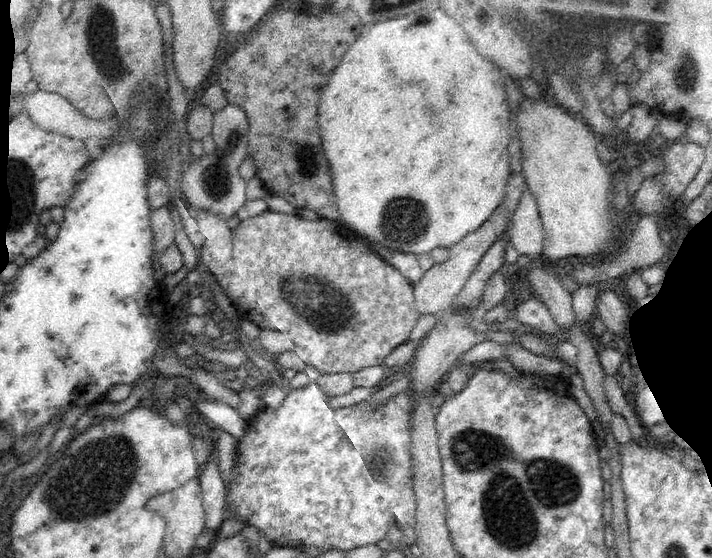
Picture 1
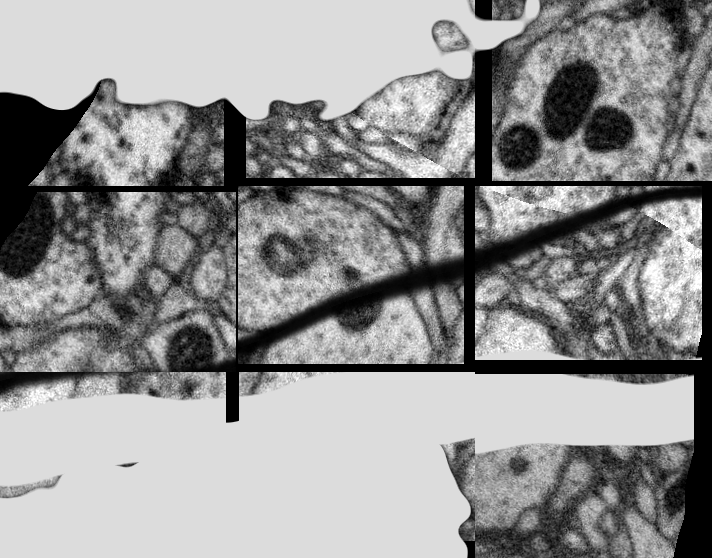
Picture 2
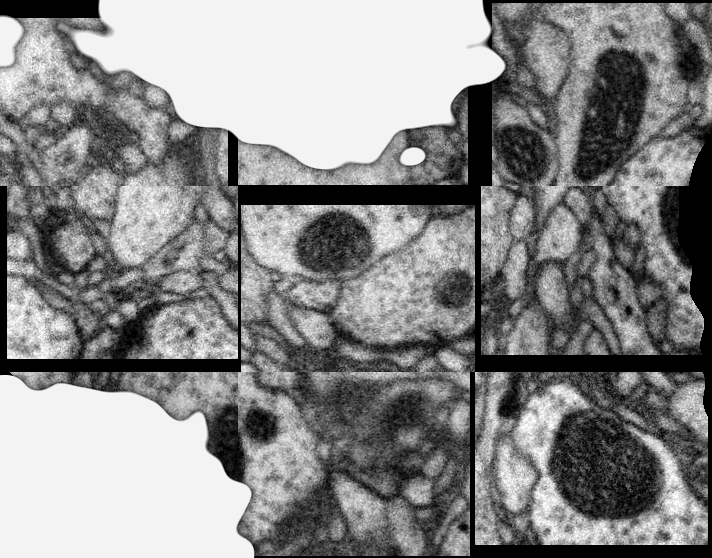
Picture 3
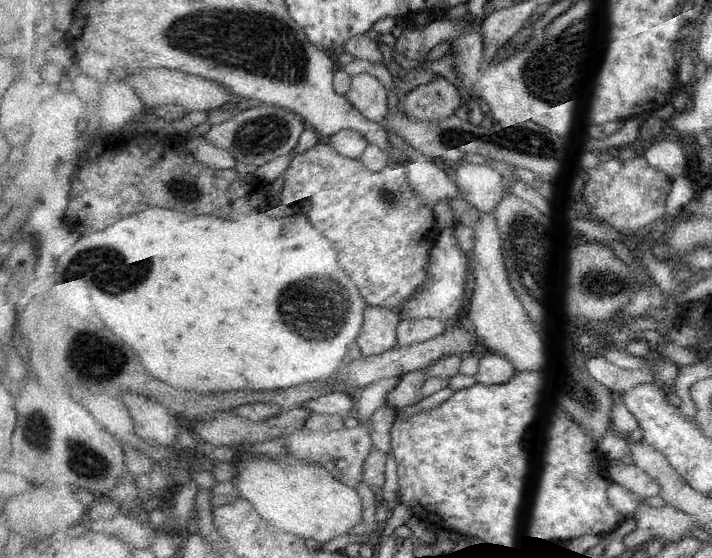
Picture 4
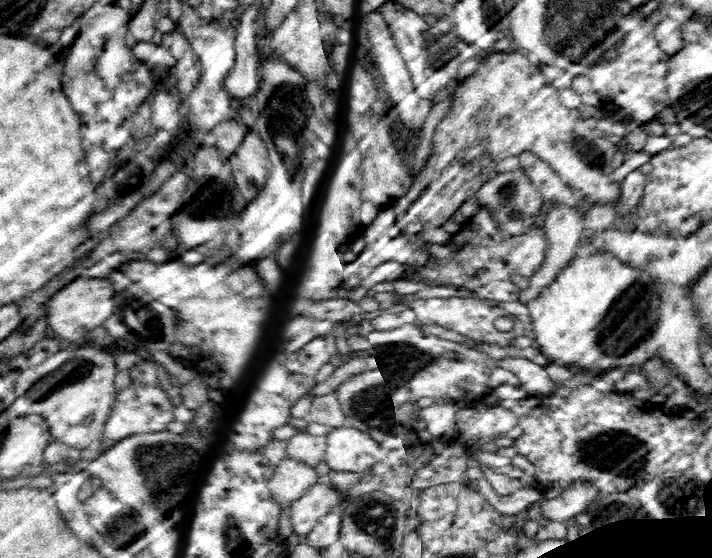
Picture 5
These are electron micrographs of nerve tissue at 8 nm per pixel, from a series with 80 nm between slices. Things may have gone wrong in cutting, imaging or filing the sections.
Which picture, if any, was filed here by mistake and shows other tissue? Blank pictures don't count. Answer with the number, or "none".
5

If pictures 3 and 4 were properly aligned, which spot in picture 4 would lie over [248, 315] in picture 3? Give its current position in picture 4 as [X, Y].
[392, 391]

